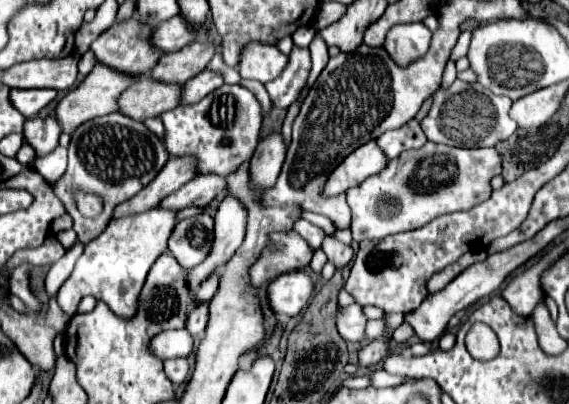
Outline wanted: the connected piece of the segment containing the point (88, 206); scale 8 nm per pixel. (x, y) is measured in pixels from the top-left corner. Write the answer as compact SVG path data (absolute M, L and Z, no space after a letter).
M77 193L75 195L75 201L77 201L77 207L83 215L87 217L95 217L97 213L101 213L103 209L103 203L97 195L87 195L87 193Z

